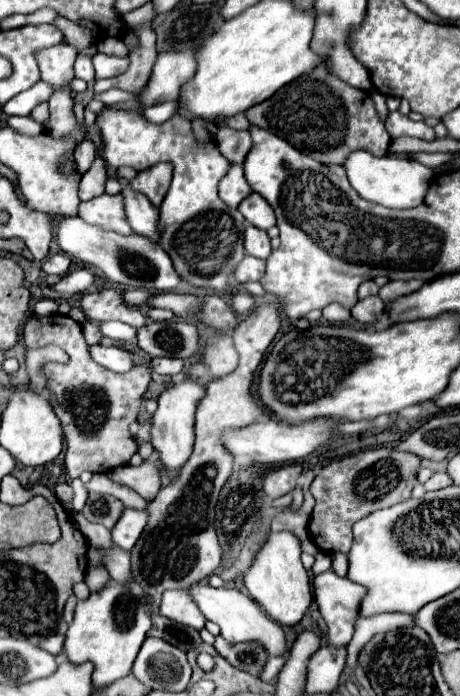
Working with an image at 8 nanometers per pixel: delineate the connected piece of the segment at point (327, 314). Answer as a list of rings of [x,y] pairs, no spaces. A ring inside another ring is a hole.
[[[332,302],[332,304],[322,308],[322,318],[328,320],[328,322],[334,322],[334,324],[336,322],[346,322],[346,320],[350,320],[350,310],[344,308],[342,304]]]

